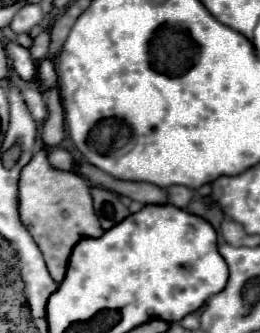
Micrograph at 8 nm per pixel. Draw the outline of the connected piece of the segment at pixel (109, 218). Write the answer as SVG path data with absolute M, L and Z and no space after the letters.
M91 188L91 196L93 196L93 206L95 206L95 214L103 226L103 230L113 228L115 224L119 224L121 220L125 220L131 212L127 206L123 206L123 202L119 200L117 192L105 190L105 188Z

